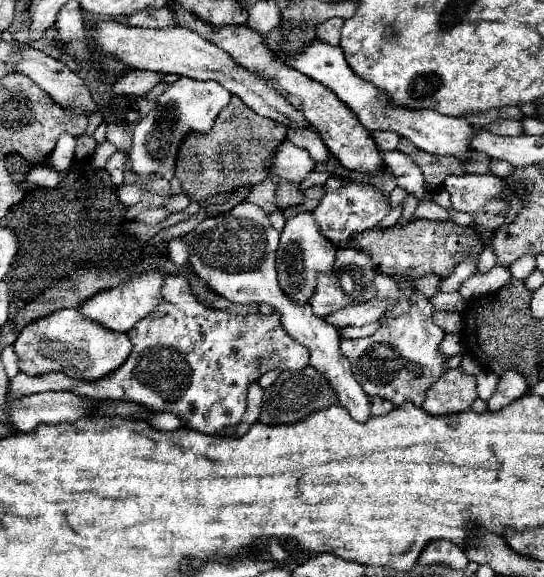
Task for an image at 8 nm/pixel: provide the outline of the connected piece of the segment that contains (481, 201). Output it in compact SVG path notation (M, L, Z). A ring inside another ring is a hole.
M462 174L448 176L444 180L444 190L450 194L452 208L460 212L474 212L476 224L484 228L500 228L506 222L512 222L518 212L508 212L504 216L490 216L484 210L484 204L492 198L498 198L506 192L502 180L494 174Z

